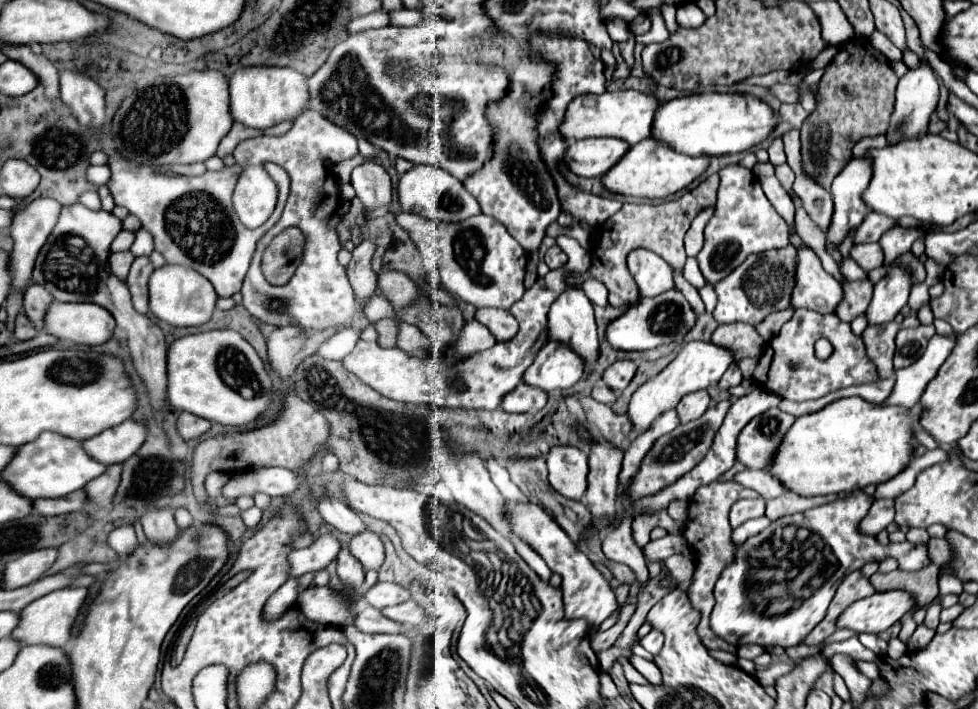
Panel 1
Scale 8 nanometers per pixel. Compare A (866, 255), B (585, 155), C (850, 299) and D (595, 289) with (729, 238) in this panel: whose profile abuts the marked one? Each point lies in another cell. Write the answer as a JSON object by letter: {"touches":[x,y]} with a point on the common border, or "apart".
{"A":"apart","B":"apart","C":"apart","D":"apart"}

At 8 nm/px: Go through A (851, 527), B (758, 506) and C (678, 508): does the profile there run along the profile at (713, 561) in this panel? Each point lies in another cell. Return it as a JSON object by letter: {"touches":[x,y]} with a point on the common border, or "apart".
{"A":{"touches":[715,603]},"B":{"touches":[732,506]},"C":{"touches":[686,513]}}

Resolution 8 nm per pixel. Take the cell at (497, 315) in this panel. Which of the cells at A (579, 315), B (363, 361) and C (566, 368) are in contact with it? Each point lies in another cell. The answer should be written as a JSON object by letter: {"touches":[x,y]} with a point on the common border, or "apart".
{"A":"apart","B":{"touches":[516,332]},"C":"apart"}

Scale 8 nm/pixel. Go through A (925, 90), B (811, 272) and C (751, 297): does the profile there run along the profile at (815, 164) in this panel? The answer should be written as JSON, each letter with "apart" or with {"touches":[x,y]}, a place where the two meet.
{"A":{"touches":[893,106]},"B":"apart","C":"apart"}

